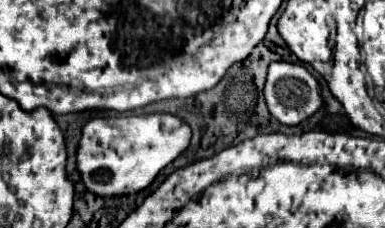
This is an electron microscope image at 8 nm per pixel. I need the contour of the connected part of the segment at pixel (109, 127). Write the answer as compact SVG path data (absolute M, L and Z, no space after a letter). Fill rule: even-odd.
M171 113L91 119L81 129L77 149L79 177L85 189L99 197L135 195L147 189L157 173L189 147L191 135L191 127Z

